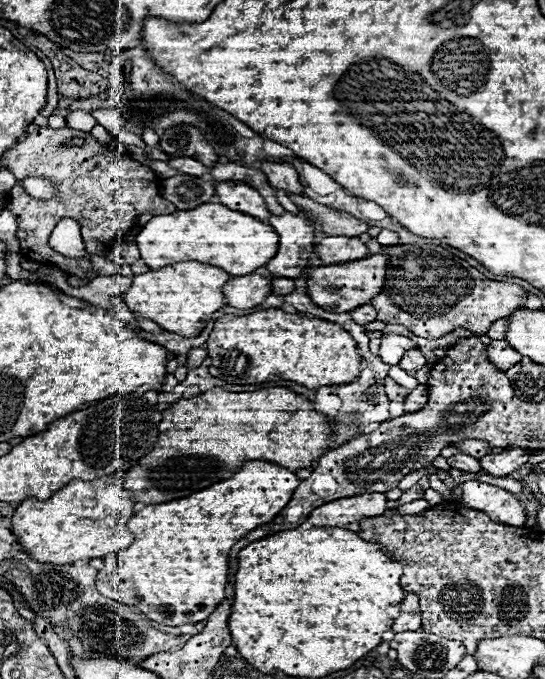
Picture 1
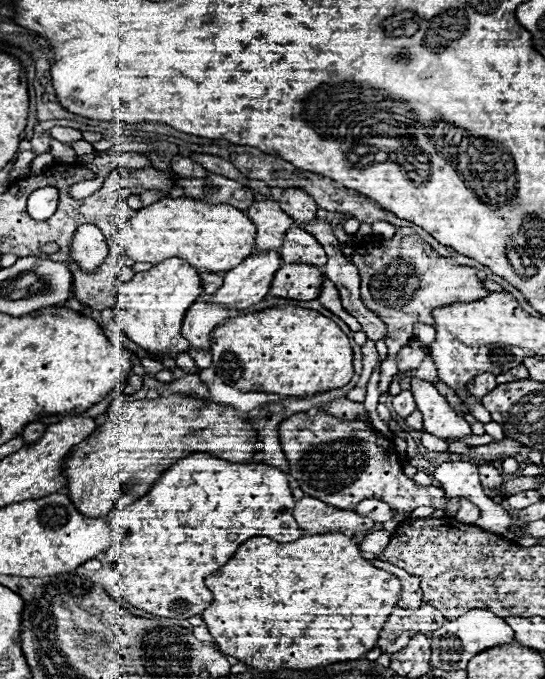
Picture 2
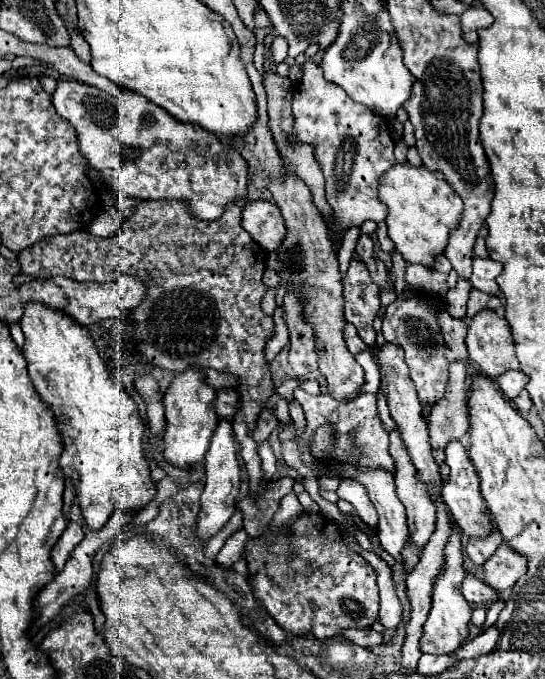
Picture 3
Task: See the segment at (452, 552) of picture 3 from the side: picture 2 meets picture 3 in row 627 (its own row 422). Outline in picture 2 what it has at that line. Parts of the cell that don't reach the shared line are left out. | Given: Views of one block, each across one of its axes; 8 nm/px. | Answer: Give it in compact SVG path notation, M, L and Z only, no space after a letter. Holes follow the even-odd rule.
M412 378L410 390L414 392L418 410L424 414L424 432L438 438L460 438L470 434L470 424L446 402L432 382Z

